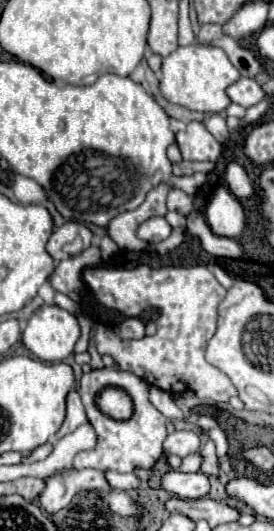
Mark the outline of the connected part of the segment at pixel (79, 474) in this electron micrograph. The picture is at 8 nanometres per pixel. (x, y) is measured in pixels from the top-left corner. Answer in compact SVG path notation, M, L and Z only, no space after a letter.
M72 469L66 473L58 473L50 479L46 479L46 489L40 495L40 507L48 515L54 515L56 511L64 509L80 489L88 489L88 487L102 489L102 491L112 489L102 471L90 471L90 469L76 471L76 469Z

